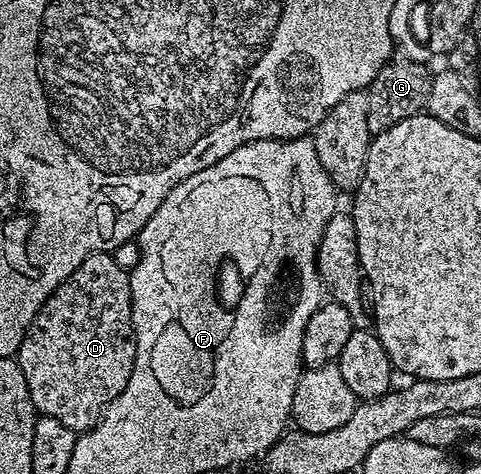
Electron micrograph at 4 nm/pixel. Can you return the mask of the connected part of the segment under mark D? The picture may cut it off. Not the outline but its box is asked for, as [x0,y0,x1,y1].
[17,251,135,433]

